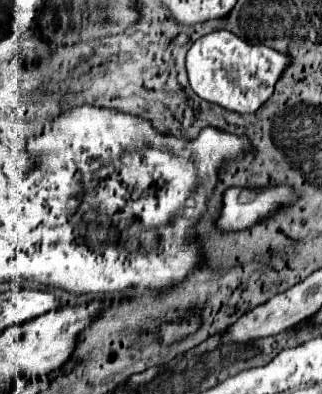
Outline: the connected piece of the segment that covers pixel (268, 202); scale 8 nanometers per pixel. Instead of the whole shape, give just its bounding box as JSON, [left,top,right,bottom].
[217,187,295,231]

